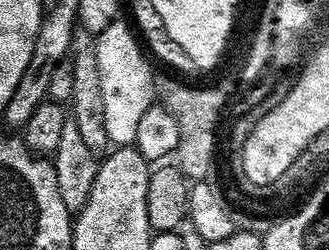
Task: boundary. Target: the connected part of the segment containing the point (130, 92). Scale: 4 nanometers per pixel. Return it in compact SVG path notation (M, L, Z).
M125 19L113 20L103 32L97 33L98 68L96 74L100 78L100 90L103 91L104 122L107 138L114 146L130 146L136 138L136 126L140 126L140 114L155 103L154 90L155 69L150 69L134 32L124 22Z

